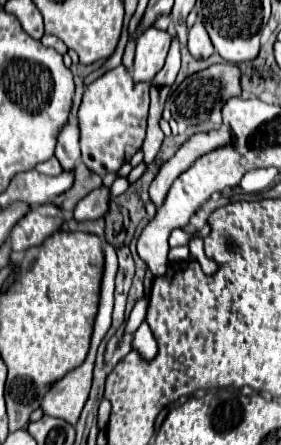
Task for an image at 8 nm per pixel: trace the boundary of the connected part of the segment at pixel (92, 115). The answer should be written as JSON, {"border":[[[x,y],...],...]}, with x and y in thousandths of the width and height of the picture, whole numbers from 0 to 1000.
{"border":[[[434,144],[420,153],[384,157],[306,198],[278,247],[292,364],[349,396],[377,396],[384,387],[427,382],[427,373],[456,364],[505,328],[520,306],[520,265],[534,229],[527,202],[534,189],[477,184],[463,162]]]}

